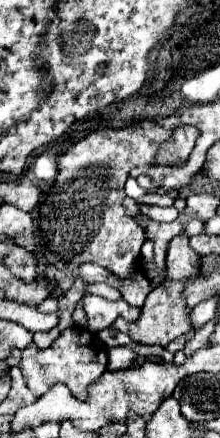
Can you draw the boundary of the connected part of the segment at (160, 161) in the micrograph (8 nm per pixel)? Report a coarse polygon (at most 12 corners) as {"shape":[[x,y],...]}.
{"shape":[[174,127],[170,141],[158,147],[154,165],[172,167],[186,161],[198,129]]}

